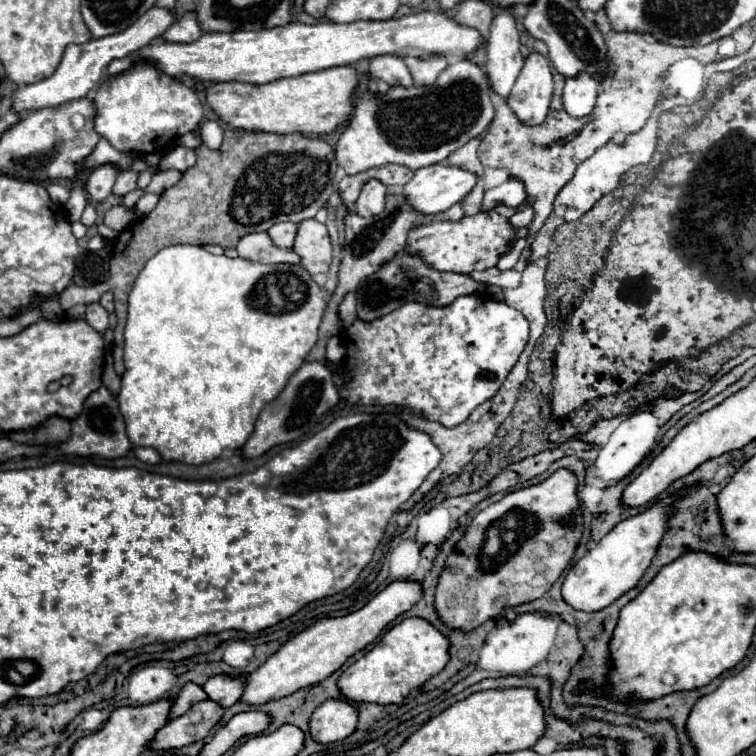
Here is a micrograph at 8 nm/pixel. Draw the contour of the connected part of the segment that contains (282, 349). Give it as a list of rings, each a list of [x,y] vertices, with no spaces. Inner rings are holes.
[[[177,244],[159,250],[139,272],[129,294],[129,316],[125,324],[125,374],[121,378],[119,404],[127,424],[127,434],[133,446],[151,446],[159,450],[163,460],[177,460],[183,464],[205,464],[221,456],[223,450],[241,448],[251,436],[259,412],[269,404],[287,384],[291,374],[303,364],[305,356],[317,342],[317,328],[321,324],[327,300],[321,298],[319,286],[301,264],[259,264],[247,258],[215,256],[201,246]]]

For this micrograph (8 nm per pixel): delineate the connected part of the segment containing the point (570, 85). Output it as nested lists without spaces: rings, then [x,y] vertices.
[[[587,74],[569,78],[563,88],[563,108],[573,118],[583,118],[591,114],[597,98],[599,82]]]

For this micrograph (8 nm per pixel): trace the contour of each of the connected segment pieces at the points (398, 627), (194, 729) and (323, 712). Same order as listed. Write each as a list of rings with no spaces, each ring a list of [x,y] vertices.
[[[405,618],[391,626],[383,638],[359,660],[355,660],[337,680],[341,694],[353,702],[399,704],[413,688],[425,684],[431,676],[441,672],[449,660],[449,640],[441,636],[423,618]]]
[[[203,700],[191,706],[187,714],[181,718],[169,720],[161,730],[157,730],[153,742],[149,744],[151,750],[173,750],[187,746],[191,742],[203,740],[209,730],[221,720],[223,708],[217,702]]]
[[[345,700],[323,702],[309,720],[311,738],[319,744],[329,744],[351,736],[357,726],[357,710]]]

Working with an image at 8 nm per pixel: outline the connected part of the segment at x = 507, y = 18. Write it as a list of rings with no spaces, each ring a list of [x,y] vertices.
[[[503,8],[491,24],[487,40],[487,76],[495,94],[503,100],[521,72],[523,56],[519,52],[519,32],[513,18],[513,8]]]

